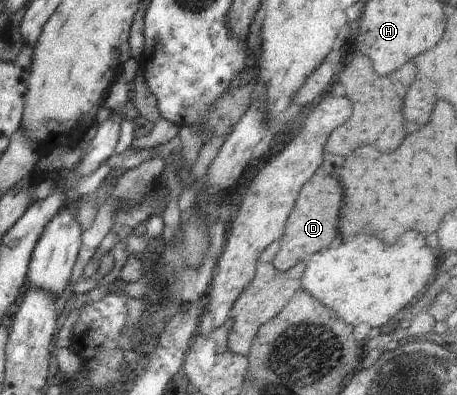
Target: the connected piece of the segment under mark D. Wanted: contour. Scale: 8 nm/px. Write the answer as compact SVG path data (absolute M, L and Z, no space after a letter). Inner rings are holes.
M315 174L301 187L295 205L286 221L286 231L279 243L281 249L274 257L273 265L279 271L287 271L298 263L305 262L314 253L324 250L331 241L338 237L339 213L342 209L344 189L339 185L335 174L320 176ZM337 179L337 181L335 181Z

